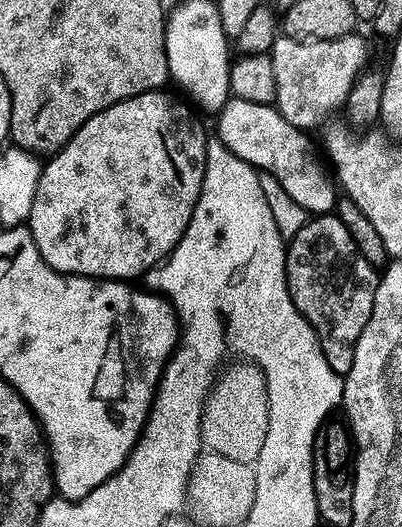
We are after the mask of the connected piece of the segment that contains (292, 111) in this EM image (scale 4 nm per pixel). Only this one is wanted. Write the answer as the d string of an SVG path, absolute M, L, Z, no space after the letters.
M352 31L337 39L300 39L290 35L276 36L269 54L275 80L273 104L280 115L294 127L311 131L325 120L327 113L342 106L354 83L363 73L367 61L367 45Z

